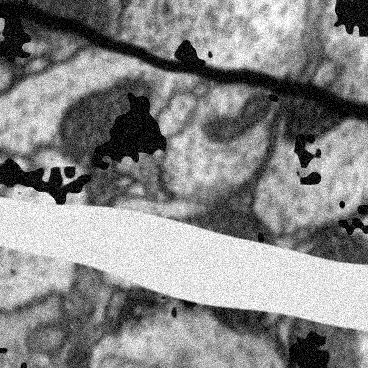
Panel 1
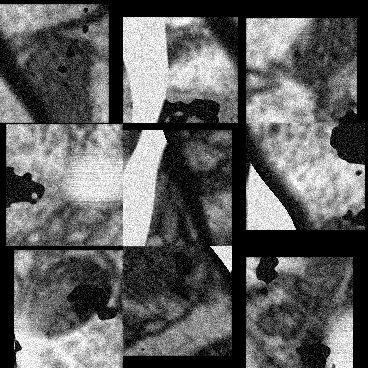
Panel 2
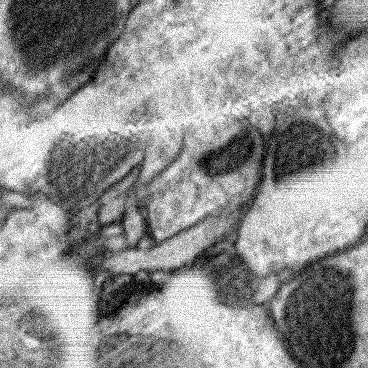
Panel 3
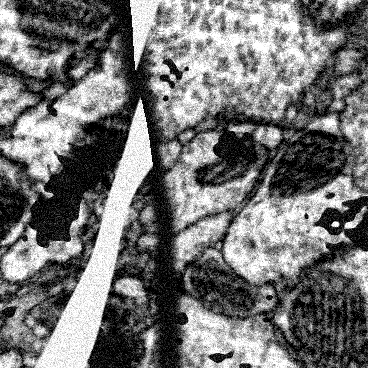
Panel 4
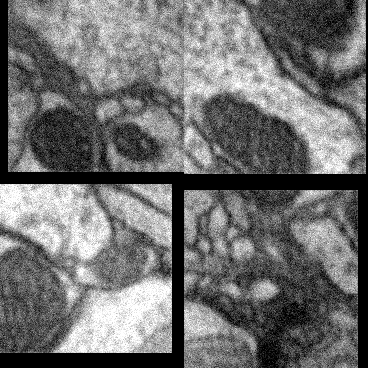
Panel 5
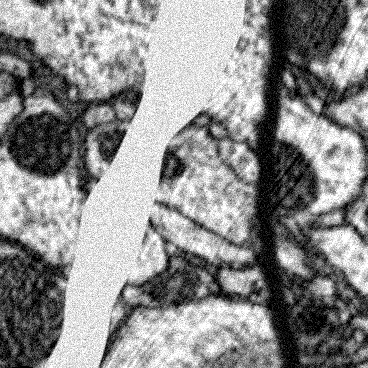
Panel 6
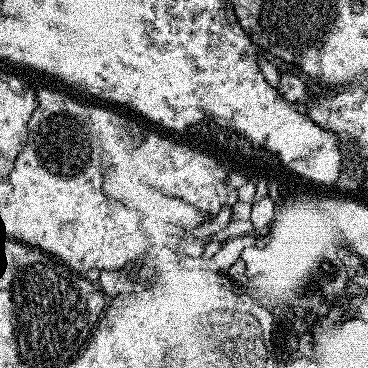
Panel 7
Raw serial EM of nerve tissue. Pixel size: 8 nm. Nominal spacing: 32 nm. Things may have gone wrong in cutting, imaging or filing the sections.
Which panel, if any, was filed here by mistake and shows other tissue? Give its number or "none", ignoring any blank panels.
none

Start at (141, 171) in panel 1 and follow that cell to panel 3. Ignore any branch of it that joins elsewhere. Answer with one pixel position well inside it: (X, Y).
(111, 202)

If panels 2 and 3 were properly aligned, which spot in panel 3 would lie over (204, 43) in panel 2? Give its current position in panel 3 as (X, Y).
(154, 289)

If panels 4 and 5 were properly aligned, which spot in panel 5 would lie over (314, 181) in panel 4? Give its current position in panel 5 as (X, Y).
(55, 160)

